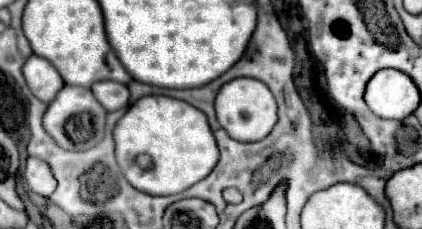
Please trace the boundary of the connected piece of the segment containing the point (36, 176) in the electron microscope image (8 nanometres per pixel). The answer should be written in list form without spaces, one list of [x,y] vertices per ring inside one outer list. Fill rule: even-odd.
[[[35,157],[27,159],[25,181],[31,187],[31,191],[35,191],[35,193],[39,193],[43,197],[49,197],[57,187],[57,181],[55,181],[49,165],[45,161],[41,161],[41,159],[35,159]]]

